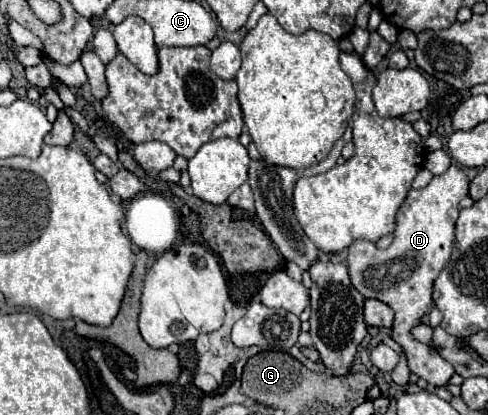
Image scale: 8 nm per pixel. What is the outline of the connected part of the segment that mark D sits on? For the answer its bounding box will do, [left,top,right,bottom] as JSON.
[347,165,467,387]

